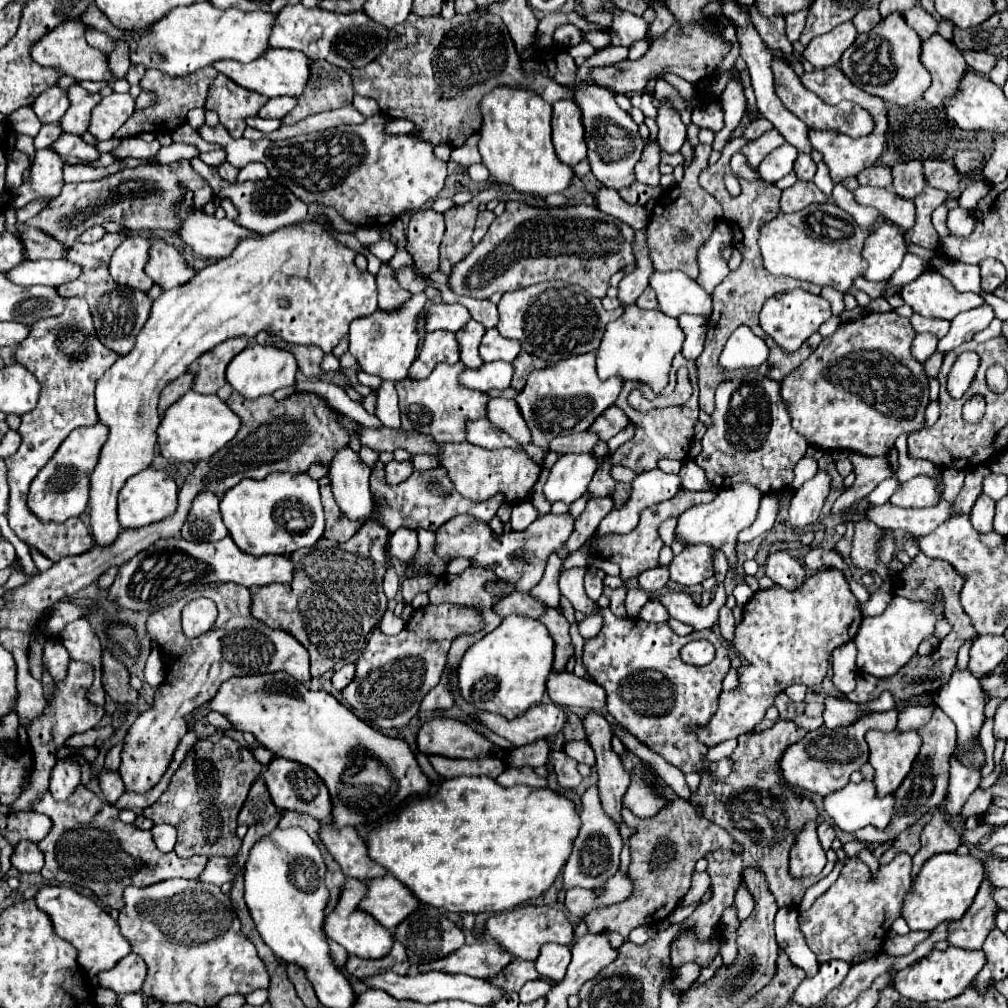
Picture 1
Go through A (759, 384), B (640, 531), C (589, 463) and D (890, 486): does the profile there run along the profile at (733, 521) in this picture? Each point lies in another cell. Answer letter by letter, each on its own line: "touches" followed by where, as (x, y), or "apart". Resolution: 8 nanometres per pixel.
A: touches (752, 485)
B: touches (698, 503)
C: apart
D: apart

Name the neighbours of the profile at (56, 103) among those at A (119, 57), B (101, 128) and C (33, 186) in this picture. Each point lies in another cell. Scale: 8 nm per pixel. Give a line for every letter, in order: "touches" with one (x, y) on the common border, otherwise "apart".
A: apart
B: apart
C: apart

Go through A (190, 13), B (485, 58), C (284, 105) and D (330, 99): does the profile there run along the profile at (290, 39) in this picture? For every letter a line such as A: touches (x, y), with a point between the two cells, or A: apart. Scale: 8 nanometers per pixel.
A: touches (271, 30)
B: touches (377, 56)
C: apart
D: touches (332, 64)

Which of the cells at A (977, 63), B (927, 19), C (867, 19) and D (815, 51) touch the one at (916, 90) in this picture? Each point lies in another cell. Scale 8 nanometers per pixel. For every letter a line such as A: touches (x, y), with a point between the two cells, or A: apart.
A: apart
B: touches (912, 27)
C: touches (871, 28)
D: touches (846, 49)

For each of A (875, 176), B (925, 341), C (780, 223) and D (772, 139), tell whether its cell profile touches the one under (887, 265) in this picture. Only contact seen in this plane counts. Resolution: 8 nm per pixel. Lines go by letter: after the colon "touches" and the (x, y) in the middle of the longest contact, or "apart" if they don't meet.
A: apart
B: apart
C: touches (863, 248)
D: apart

